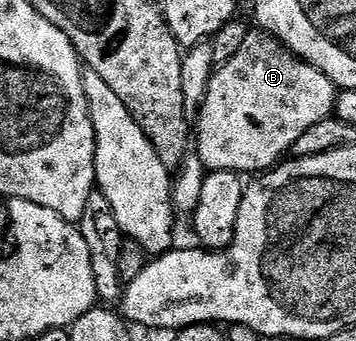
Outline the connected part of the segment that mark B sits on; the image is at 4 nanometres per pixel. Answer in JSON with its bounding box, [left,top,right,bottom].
[196,32,335,176]

